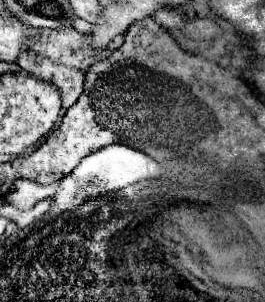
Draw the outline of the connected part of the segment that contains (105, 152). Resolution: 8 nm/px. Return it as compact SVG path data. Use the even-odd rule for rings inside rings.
M112 144L112 146L100 148L92 156L86 156L68 176L64 176L60 180L60 190L52 198L54 198L60 212L62 210L72 210L82 202L104 196L104 194L108 194L112 190L124 188L124 186L140 182L140 180L156 178L158 168L162 168L162 170L180 170L180 164L170 164L170 168L158 166L150 156L146 156L146 154L138 152L138 150L132 150L132 148L126 148L126 146L120 146L120 144Z

